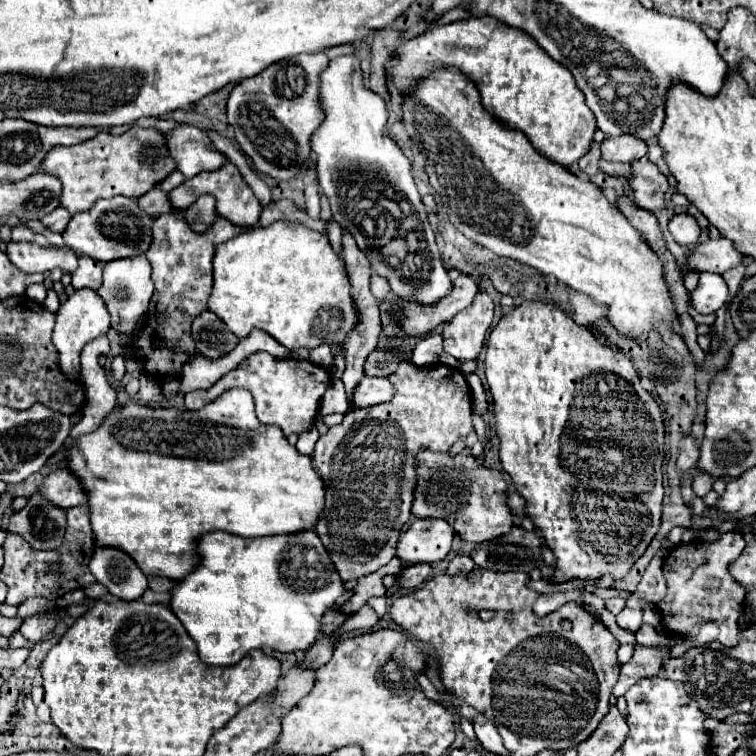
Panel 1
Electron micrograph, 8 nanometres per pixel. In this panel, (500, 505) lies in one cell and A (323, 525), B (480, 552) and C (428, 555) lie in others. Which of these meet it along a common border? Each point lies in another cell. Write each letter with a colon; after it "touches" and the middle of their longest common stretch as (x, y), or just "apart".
A: touches (417, 474)
B: touches (496, 536)
C: touches (439, 517)

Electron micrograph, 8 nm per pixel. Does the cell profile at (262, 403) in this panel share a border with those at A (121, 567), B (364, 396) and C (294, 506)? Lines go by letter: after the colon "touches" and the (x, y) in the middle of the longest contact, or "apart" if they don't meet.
A: apart
B: apart
C: touches (253, 408)

